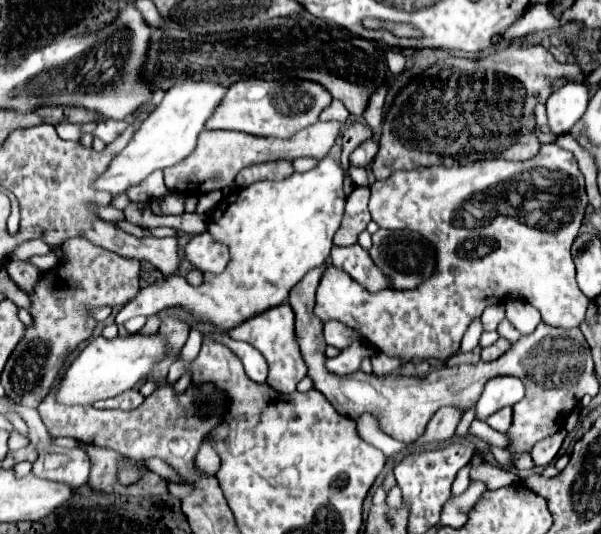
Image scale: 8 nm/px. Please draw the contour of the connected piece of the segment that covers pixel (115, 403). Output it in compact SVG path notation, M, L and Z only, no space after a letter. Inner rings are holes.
M132 388L132 390L128 390L128 392L122 392L120 396L114 396L114 398L108 398L108 400L98 400L98 402L94 402L92 406L94 406L94 408L134 410L134 408L138 408L142 402L144 402L144 396L142 396L136 388Z

